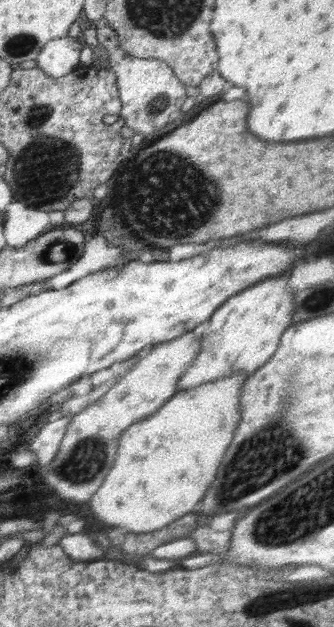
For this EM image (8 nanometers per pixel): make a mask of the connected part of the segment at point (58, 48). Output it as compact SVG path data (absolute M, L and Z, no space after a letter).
M63 36L47 42L35 60L48 76L63 77L79 65L79 53L81 45L75 38Z

